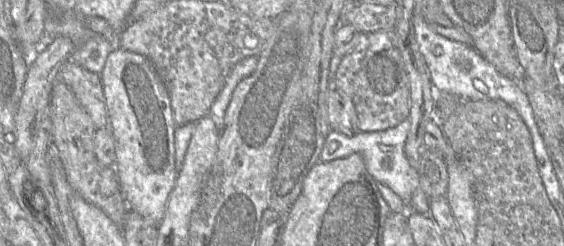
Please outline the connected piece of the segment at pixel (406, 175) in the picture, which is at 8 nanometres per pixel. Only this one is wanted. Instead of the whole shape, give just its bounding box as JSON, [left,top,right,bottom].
[319,118,419,210]

